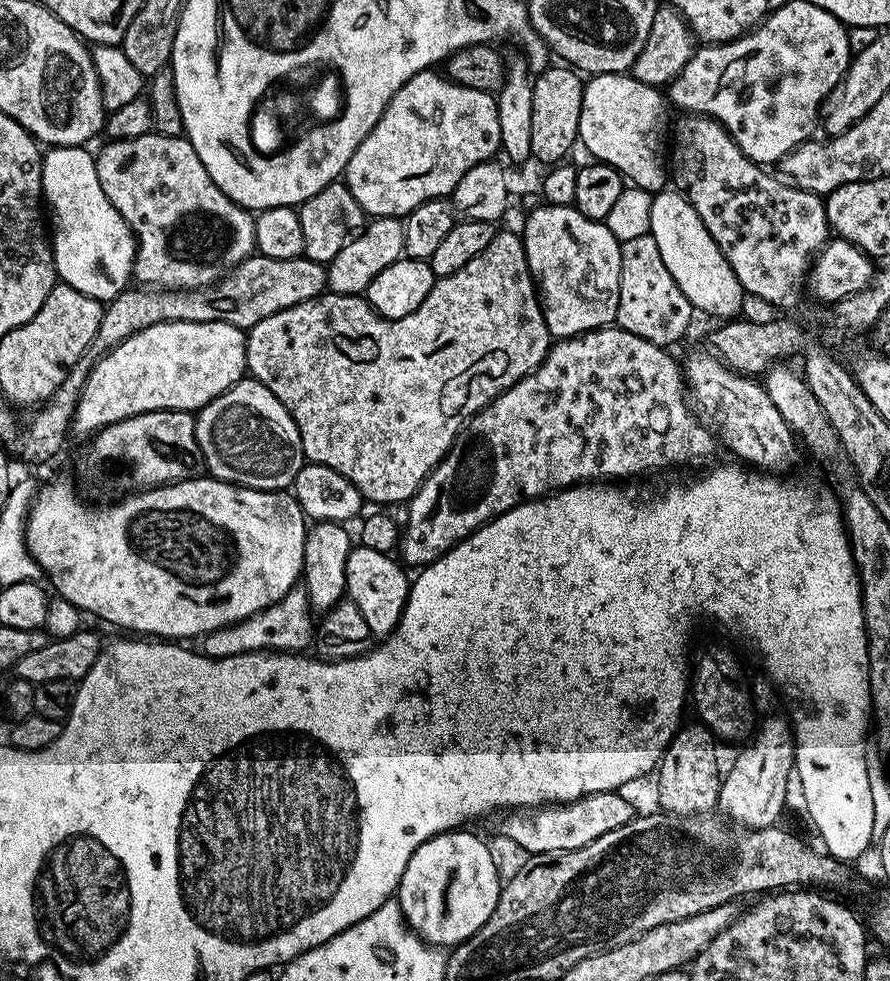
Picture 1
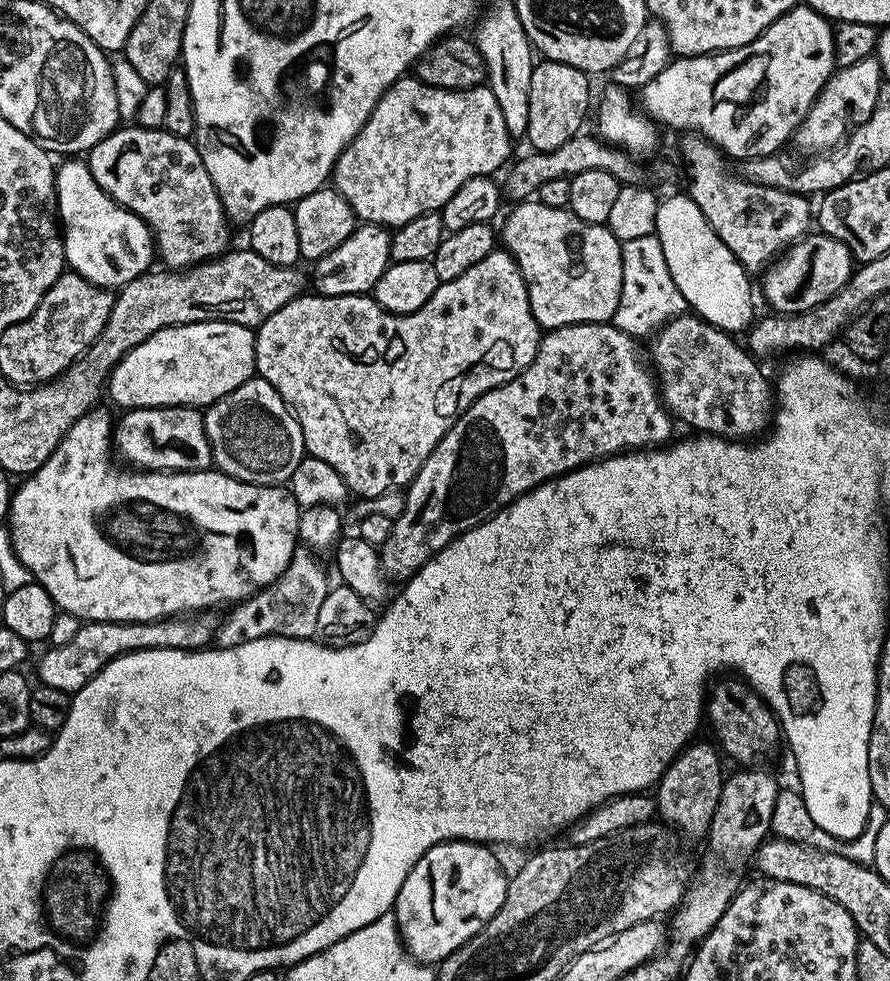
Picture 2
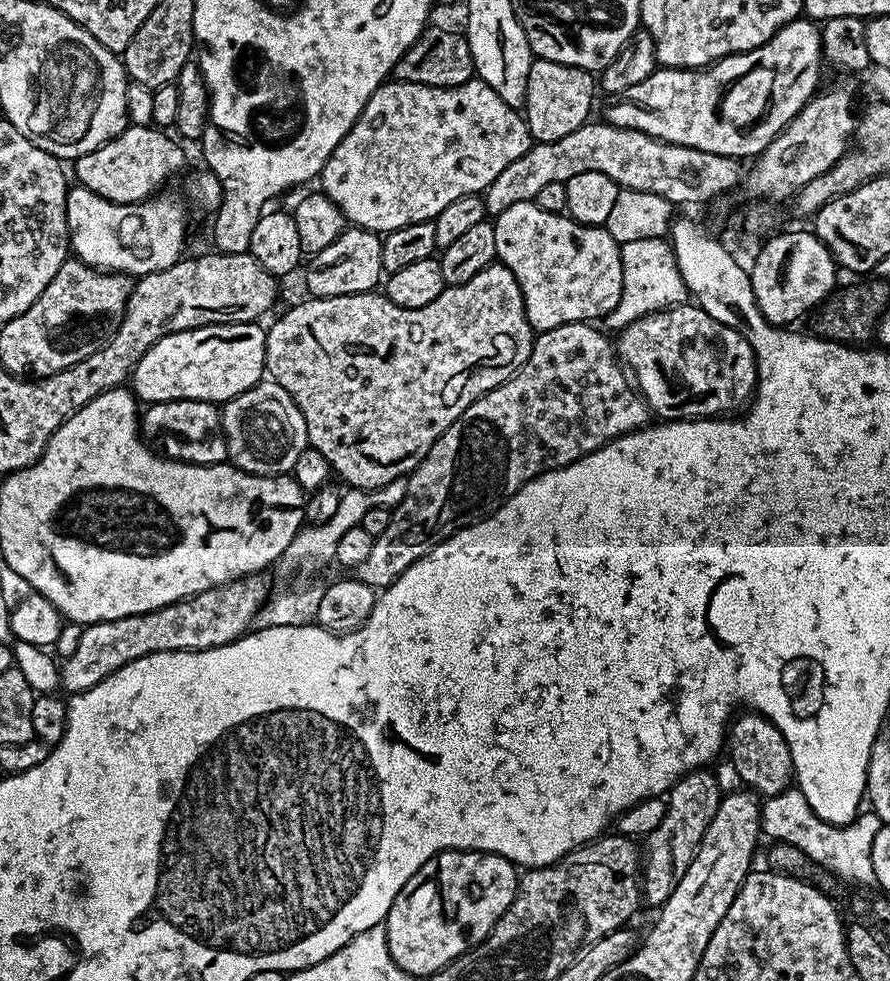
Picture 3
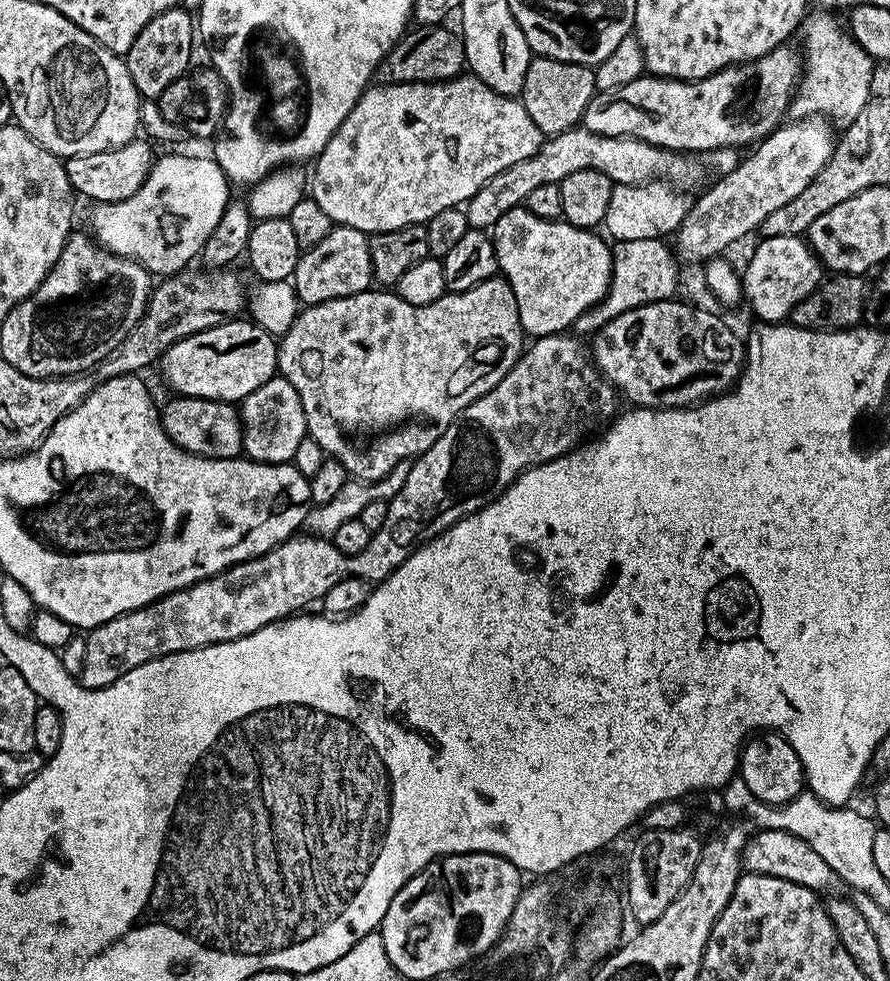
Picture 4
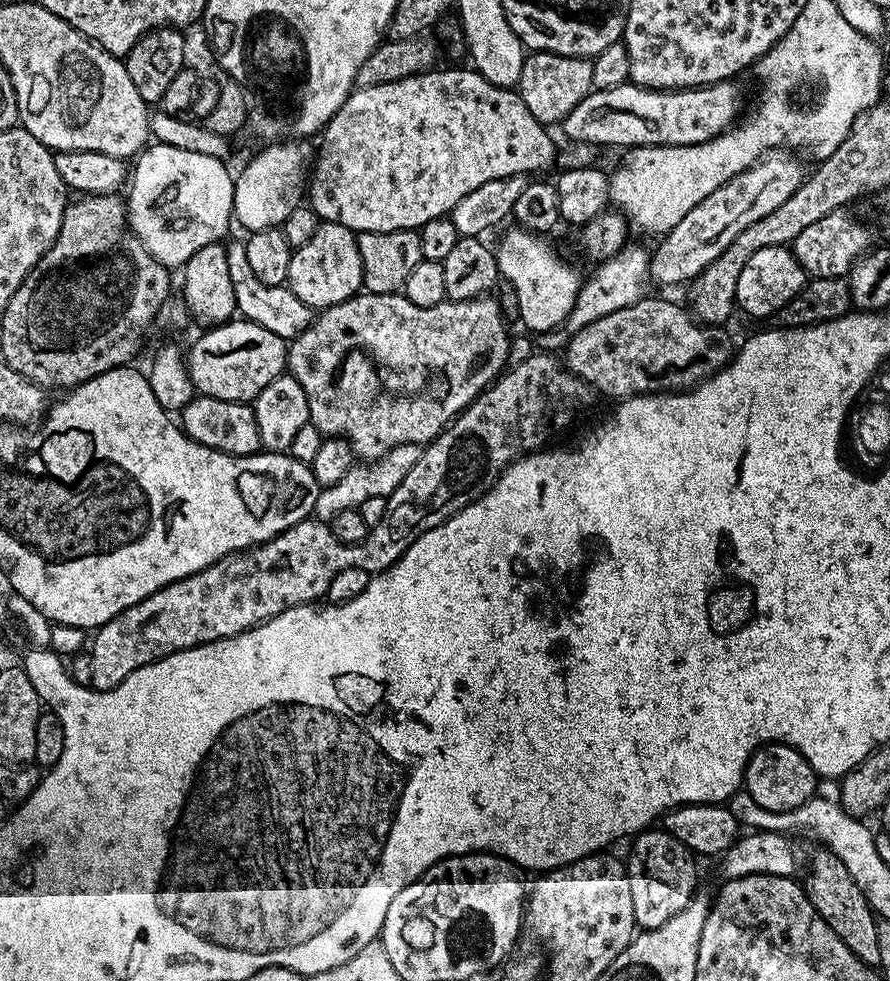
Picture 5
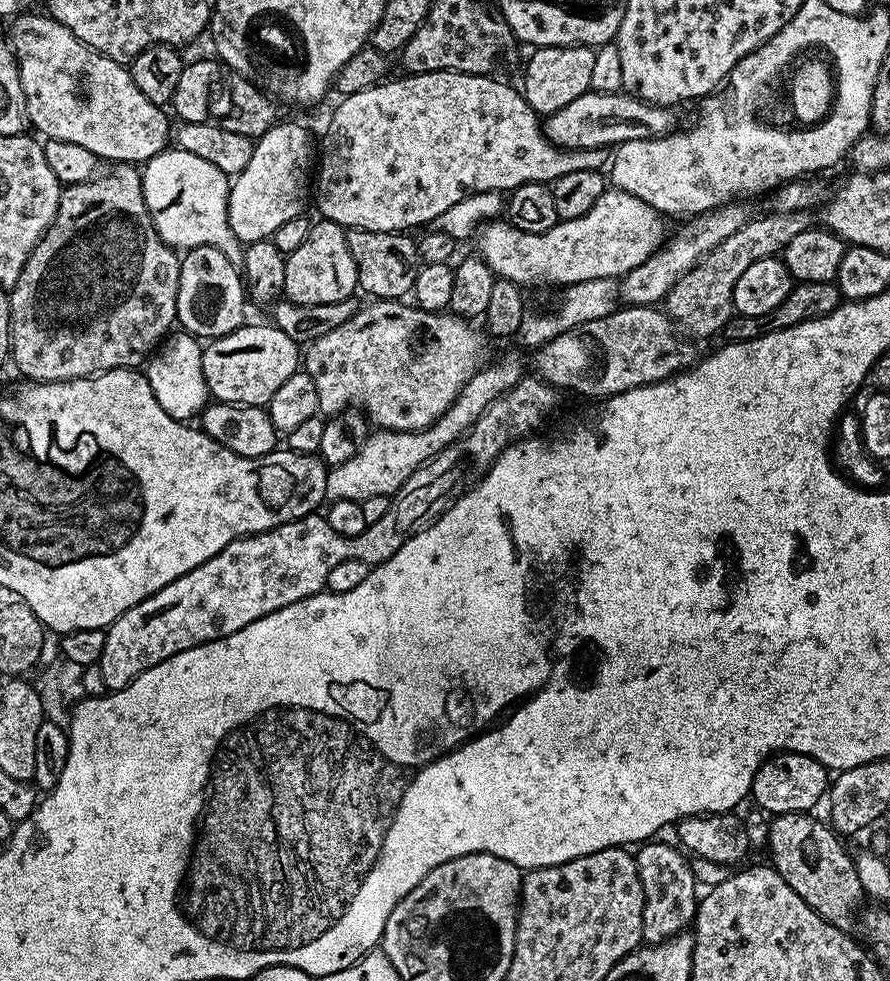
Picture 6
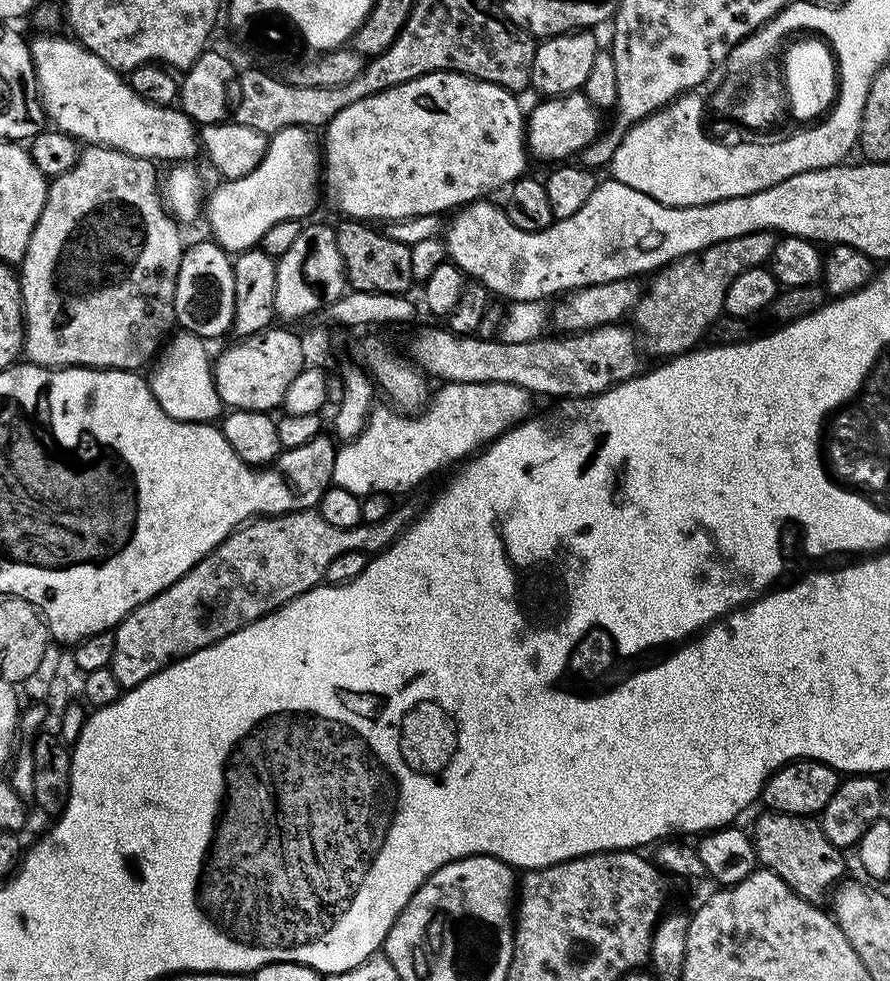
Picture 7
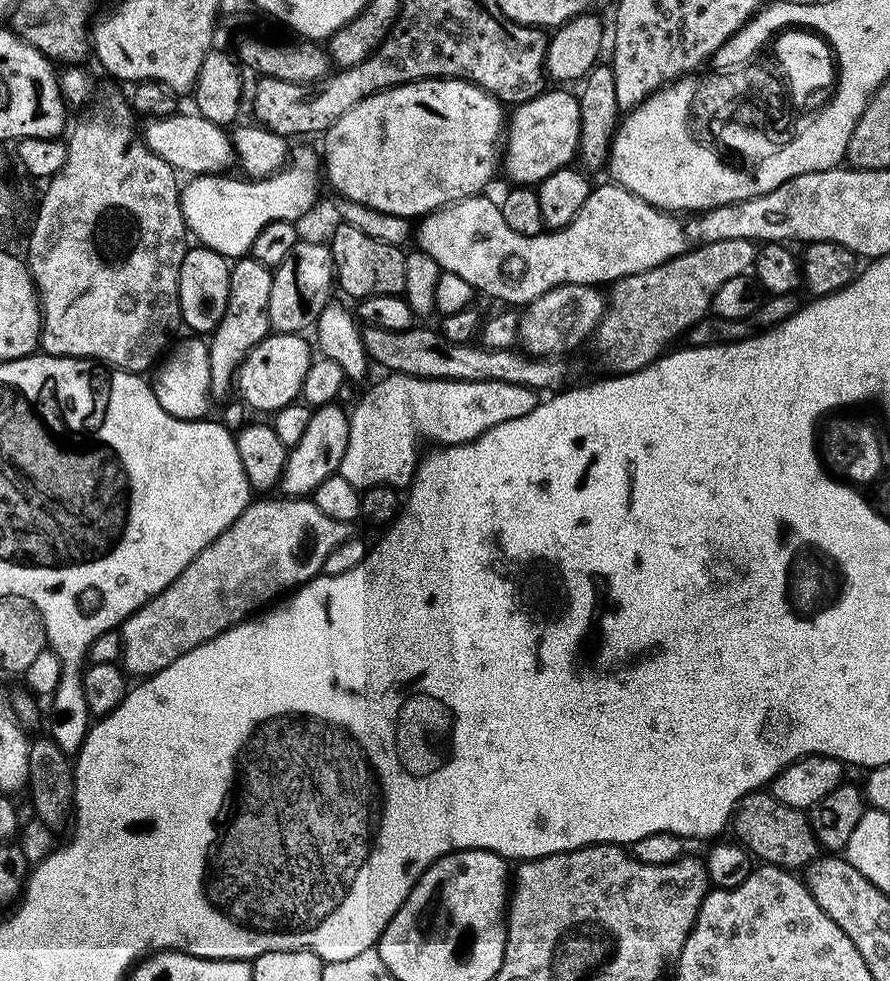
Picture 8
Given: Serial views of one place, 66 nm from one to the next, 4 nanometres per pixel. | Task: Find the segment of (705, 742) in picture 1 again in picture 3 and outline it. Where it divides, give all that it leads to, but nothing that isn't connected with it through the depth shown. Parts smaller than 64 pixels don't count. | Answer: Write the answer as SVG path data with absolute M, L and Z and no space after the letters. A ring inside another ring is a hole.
M697 770L688 772L681 780L676 781L673 788L666 793L668 813L666 818L646 838L648 852L642 856L642 898L653 908L664 904L666 898L674 890L680 876L694 862L694 854L706 834L706 826L710 826L710 818L718 814L721 791L716 781L715 771Z

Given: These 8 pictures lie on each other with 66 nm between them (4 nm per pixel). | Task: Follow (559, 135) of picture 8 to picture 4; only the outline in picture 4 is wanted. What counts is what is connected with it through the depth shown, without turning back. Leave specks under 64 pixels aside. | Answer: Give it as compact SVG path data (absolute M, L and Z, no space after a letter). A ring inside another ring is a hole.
M792 46L775 48L762 58L734 64L701 80L668 80L645 74L615 92L597 91L586 106L582 127L603 136L629 136L672 152L712 154L717 148L740 150L743 144L755 145L780 127L801 75L802 56Z

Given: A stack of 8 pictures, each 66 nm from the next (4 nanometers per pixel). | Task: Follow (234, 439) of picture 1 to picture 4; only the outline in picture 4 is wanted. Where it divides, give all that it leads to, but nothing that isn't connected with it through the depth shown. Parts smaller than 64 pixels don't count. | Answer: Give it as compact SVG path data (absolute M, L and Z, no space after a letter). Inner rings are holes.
M279 374L267 380L244 400L239 401L240 424L244 427L243 455L259 464L286 464L295 458L295 450L302 442L308 427L298 398L298 390Z

